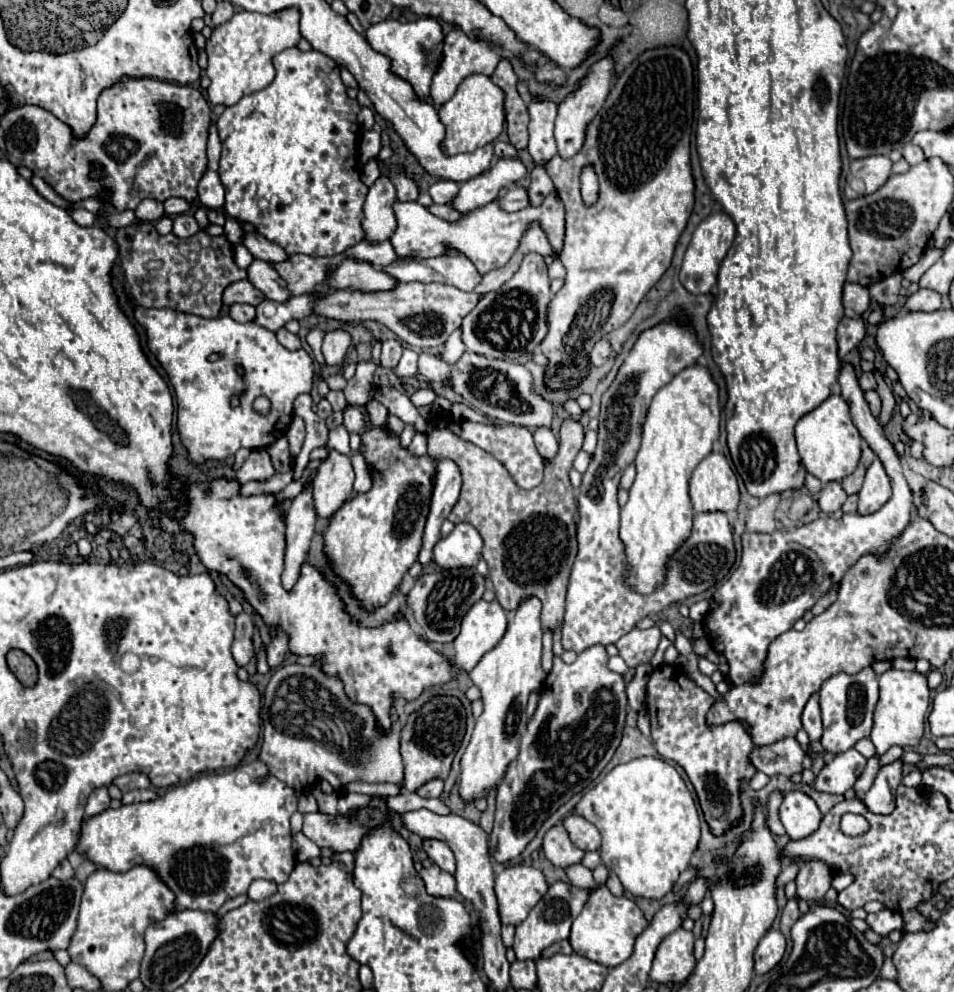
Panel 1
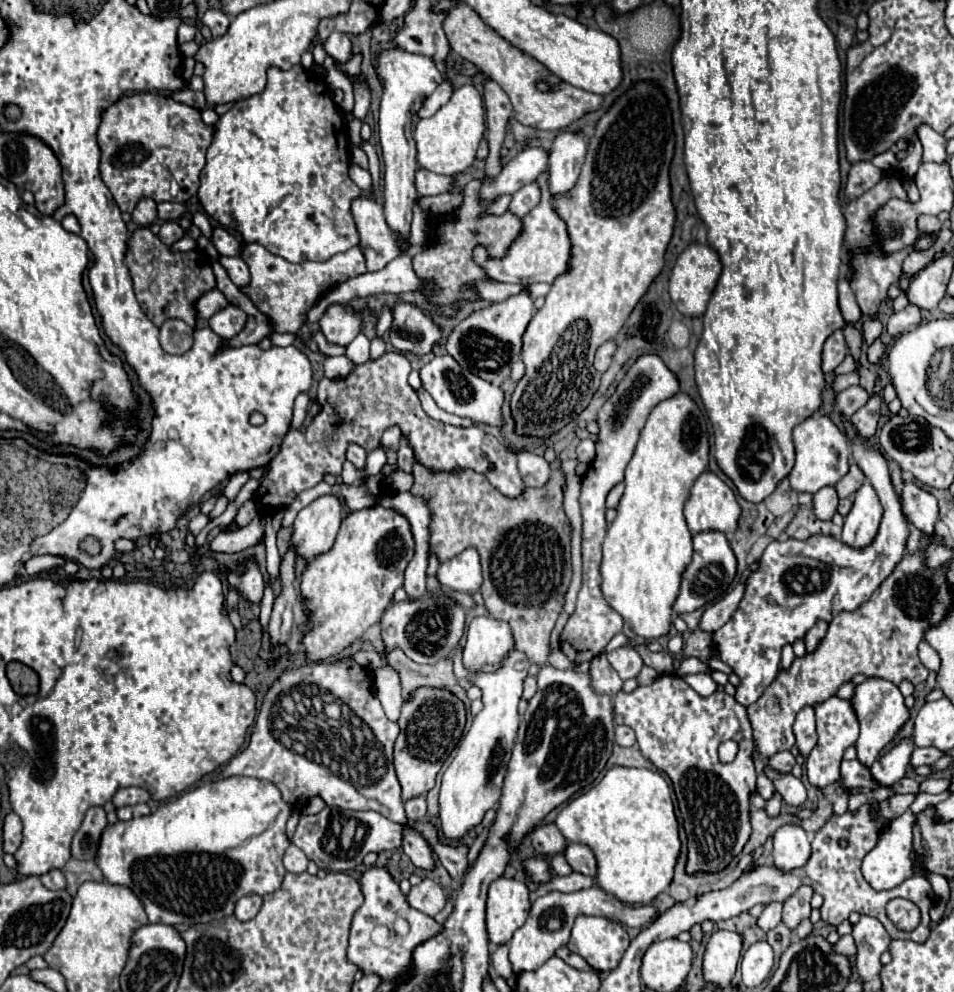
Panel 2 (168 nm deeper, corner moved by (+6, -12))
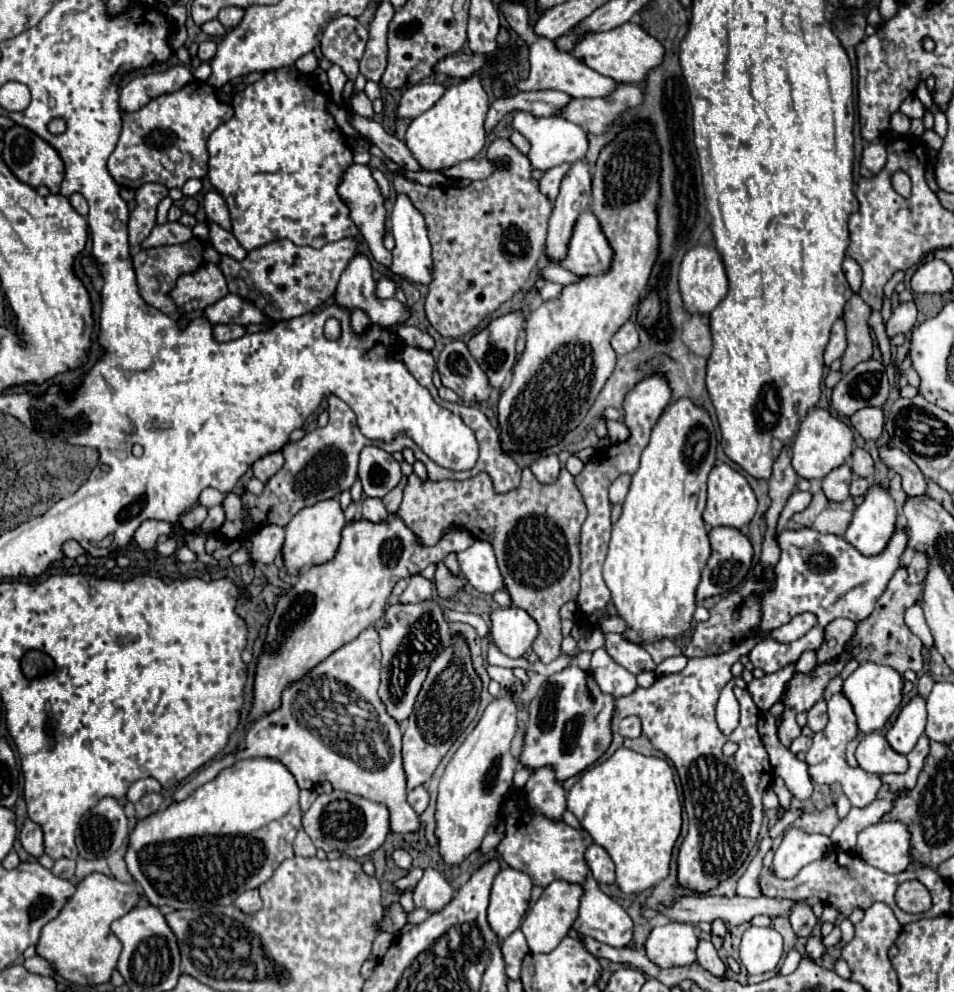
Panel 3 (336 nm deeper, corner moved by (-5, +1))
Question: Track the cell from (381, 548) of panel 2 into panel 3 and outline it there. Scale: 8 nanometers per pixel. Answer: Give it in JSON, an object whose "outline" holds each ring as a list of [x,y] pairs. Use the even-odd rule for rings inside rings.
{"outline":[[[390,515],[388,521],[378,525],[370,521],[346,525],[336,557],[324,565],[304,567],[296,585],[278,599],[256,665],[254,701],[248,721],[254,723],[276,711],[280,707],[280,695],[288,685],[300,681],[300,677],[312,671],[328,655],[356,639],[366,627],[374,625],[384,615],[386,601],[398,579],[406,579],[426,569],[430,563],[442,561],[450,551],[460,553],[468,549],[472,541],[474,537],[466,529],[454,529],[454,533],[448,533],[448,545],[422,547],[398,515]]]}

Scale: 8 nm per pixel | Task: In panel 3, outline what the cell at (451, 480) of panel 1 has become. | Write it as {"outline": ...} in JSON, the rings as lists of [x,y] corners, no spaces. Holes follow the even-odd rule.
{"outline":[[[412,575],[406,591],[400,595],[400,603],[420,603],[428,599],[432,599],[432,581],[420,575]]]}

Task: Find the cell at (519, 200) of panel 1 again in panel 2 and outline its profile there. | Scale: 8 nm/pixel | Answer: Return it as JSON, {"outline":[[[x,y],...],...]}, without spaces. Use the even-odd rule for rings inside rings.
{"outline":[[[533,182],[529,186],[523,186],[521,190],[517,190],[511,198],[511,204],[509,204],[509,212],[515,214],[517,218],[523,218],[541,198],[541,192],[539,192],[539,186]]]}

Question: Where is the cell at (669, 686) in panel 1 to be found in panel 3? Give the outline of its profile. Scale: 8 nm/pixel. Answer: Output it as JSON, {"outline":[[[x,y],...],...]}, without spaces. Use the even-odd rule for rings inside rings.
{"outline":[[[800,613],[780,629],[744,639],[728,653],[700,659],[694,657],[680,673],[662,675],[652,687],[638,687],[634,693],[616,701],[616,713],[620,717],[640,717],[642,733],[674,763],[678,771],[684,793],[684,809],[688,815],[688,835],[678,849],[676,883],[680,887],[702,895],[718,887],[718,883],[726,881],[742,867],[762,825],[762,793],[772,783],[772,765],[756,729],[760,711],[748,691],[734,687],[734,695],[740,703],[740,725],[732,731],[732,735],[724,737],[716,725],[716,701],[722,687],[734,677],[730,671],[732,665],[742,655],[748,655],[750,649],[766,637],[780,643],[790,643],[806,635],[814,625],[814,613]],[[728,739],[738,745],[738,751],[732,757],[722,755],[722,745]]]}

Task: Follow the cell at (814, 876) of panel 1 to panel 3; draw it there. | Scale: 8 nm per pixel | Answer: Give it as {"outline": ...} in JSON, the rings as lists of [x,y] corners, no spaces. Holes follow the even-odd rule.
{"outline":[[[796,903],[794,909],[792,909],[792,915],[790,915],[790,923],[792,923],[792,929],[798,937],[804,937],[808,939],[818,923],[818,919],[814,917],[812,909],[804,903]]]}

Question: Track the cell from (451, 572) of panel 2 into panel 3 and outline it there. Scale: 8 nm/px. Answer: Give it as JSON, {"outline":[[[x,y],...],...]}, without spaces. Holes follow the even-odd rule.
{"outline":[[[480,539],[474,541],[472,547],[468,547],[458,555],[458,561],[464,577],[480,593],[494,595],[496,591],[504,589],[504,579],[496,565],[494,549],[488,541],[480,541]]]}

